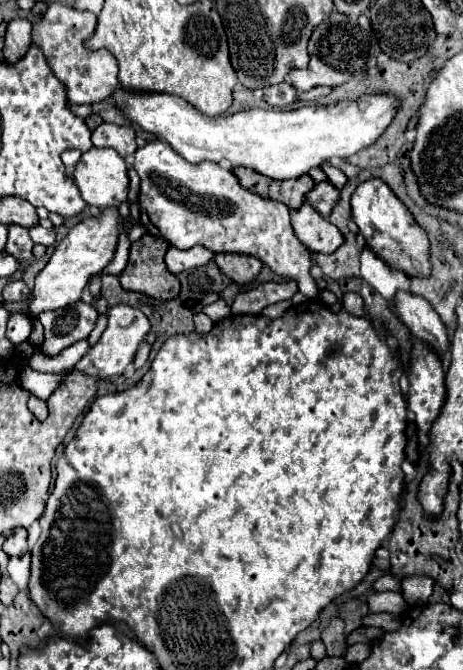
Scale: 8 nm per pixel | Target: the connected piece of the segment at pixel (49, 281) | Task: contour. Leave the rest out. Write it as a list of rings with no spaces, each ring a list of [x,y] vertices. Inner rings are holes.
[[[105,209],[101,217],[93,217],[87,221],[81,221],[75,225],[67,237],[57,245],[55,253],[51,255],[45,269],[35,277],[35,287],[31,291],[31,301],[27,311],[11,313],[9,323],[17,323],[13,327],[17,341],[23,343],[23,337],[29,339],[33,331],[33,319],[39,317],[43,311],[57,311],[71,303],[77,303],[81,299],[83,289],[89,285],[93,275],[99,275],[111,261],[115,247],[117,247],[117,223],[119,223],[119,211],[117,209]],[[29,331],[29,335],[25,335]]]

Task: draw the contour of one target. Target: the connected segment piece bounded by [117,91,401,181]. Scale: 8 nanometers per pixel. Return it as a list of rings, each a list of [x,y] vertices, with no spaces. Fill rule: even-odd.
[[[119,91],[119,109],[145,131],[165,139],[189,163],[227,159],[233,167],[247,167],[269,179],[295,179],[321,167],[331,157],[347,159],[373,145],[393,123],[401,99],[389,91],[361,95],[355,101],[335,105],[311,105],[297,109],[247,109],[231,117],[207,117],[187,101],[167,93]]]

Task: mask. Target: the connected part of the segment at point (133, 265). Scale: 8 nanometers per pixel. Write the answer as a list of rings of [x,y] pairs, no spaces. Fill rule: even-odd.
[[[143,235],[129,249],[129,263],[119,275],[121,287],[125,291],[137,291],[155,299],[175,299],[179,293],[179,279],[167,271],[163,255],[169,249],[169,243]]]

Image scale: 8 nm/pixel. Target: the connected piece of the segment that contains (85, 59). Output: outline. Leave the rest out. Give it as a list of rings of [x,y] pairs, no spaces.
[[[51,3],[47,13],[33,25],[33,41],[43,49],[49,67],[67,87],[67,97],[77,105],[91,105],[105,101],[117,87],[117,59],[109,51],[89,51],[85,41],[97,27],[97,15],[79,11],[69,5]]]

